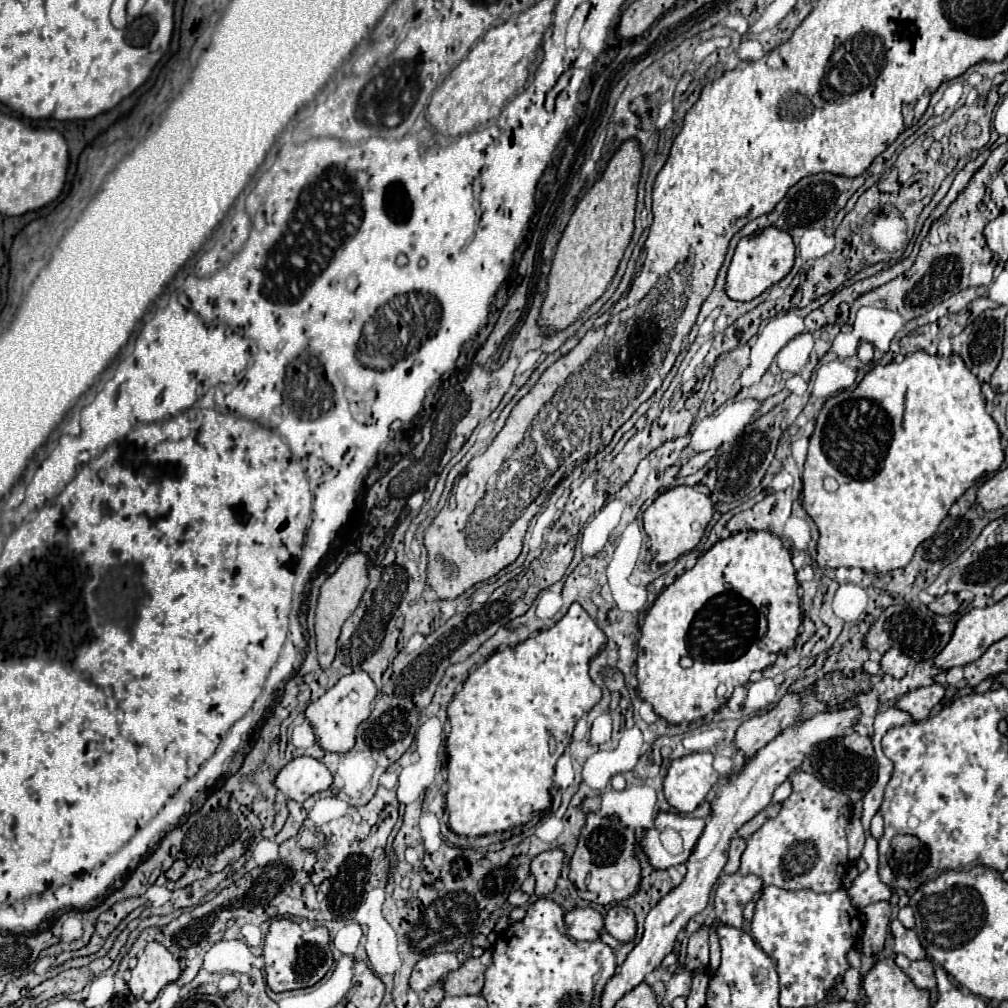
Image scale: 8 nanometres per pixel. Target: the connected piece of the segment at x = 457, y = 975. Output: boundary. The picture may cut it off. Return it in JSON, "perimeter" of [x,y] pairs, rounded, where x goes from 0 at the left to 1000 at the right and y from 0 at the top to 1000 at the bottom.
{"perimeter":[[[488,940],[476,950],[464,950],[454,962],[448,962],[440,972],[442,986],[476,986],[480,978],[480,964],[488,956]]]}

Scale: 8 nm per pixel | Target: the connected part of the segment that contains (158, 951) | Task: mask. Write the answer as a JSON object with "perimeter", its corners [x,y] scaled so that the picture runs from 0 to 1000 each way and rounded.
{"perimeter":[[[149,935],[141,948],[137,948],[135,958],[129,962],[131,968],[127,972],[127,980],[135,990],[143,990],[145,994],[151,994],[161,978],[173,974],[179,968],[179,956],[177,950],[165,944],[161,937]]]}

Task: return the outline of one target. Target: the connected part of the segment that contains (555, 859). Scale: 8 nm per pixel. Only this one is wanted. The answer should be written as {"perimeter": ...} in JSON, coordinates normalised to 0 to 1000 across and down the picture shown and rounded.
{"perimeter":[[[556,841],[534,847],[528,853],[528,869],[532,871],[532,889],[542,889],[550,883],[560,857],[560,845]]]}

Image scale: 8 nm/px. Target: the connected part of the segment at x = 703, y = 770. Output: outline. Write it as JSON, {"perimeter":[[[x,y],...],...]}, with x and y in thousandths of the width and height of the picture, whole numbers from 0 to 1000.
{"perimeter":[[[704,746],[681,748],[667,754],[663,768],[659,772],[659,788],[665,800],[673,806],[685,808],[710,778],[712,768],[706,762]]]}

